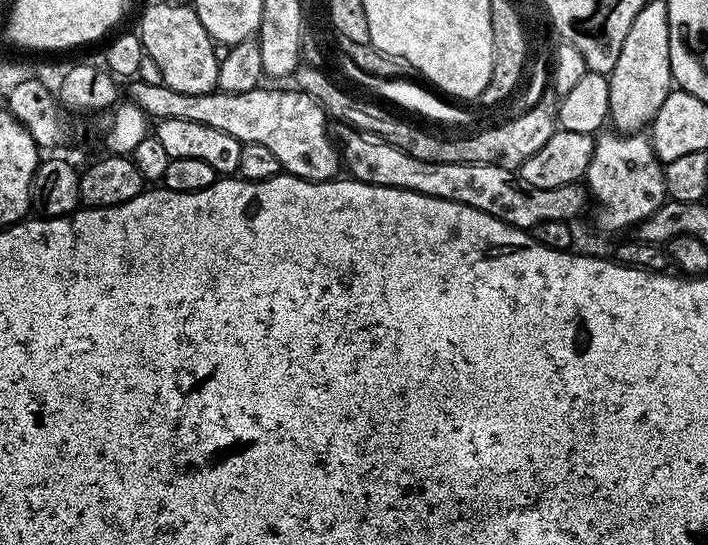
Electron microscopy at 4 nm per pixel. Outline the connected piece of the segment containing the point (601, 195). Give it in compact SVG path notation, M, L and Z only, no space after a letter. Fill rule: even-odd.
M604 130L595 137L595 141L586 177L586 191L594 205L591 209L592 220L604 232L635 229L636 225L650 218L654 210L664 205L665 165L654 154L651 139L647 135Z

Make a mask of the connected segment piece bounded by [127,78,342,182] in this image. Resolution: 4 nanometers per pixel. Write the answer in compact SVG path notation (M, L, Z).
M136 78L131 81L127 99L137 104L149 117L157 121L170 118L186 118L186 122L202 122L202 126L214 126L222 134L239 140L241 144L258 142L267 146L281 169L287 175L297 176L301 182L331 180L342 168L342 152L328 133L330 117L324 107L310 94L299 90L287 92L284 88L261 86L245 92L222 92L213 90L206 94L182 94L170 90L170 86L151 84Z

